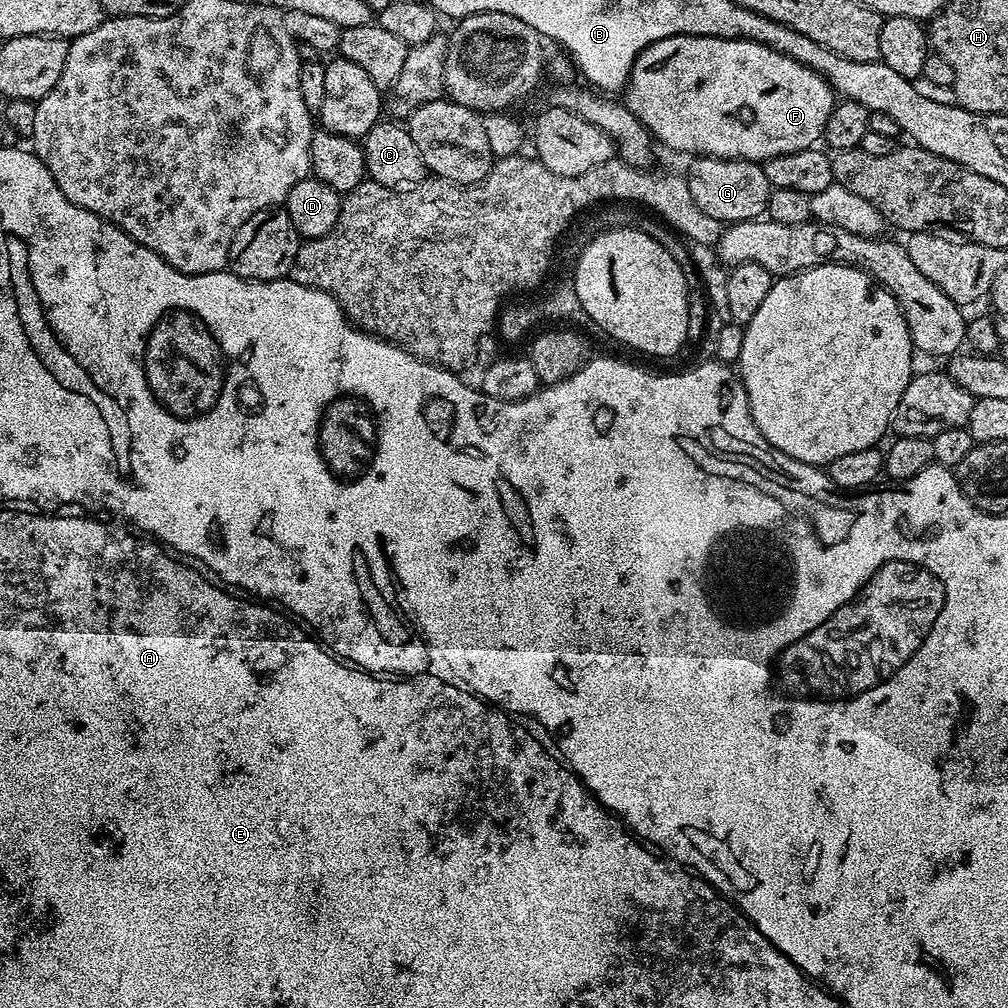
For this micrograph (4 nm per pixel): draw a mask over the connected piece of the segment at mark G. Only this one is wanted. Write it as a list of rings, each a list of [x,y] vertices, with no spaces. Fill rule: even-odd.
[[[697,156],[691,161],[693,164],[686,171],[686,179],[690,186],[690,198],[710,218],[718,218],[725,225],[737,224],[743,220],[759,220],[767,213],[768,199],[773,186],[766,178],[763,167],[754,160],[723,160],[713,156]]]

